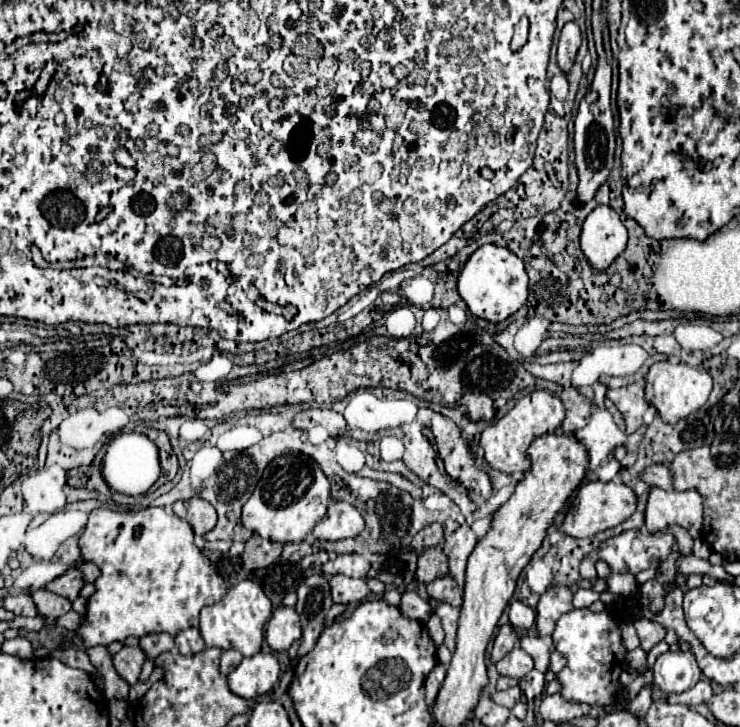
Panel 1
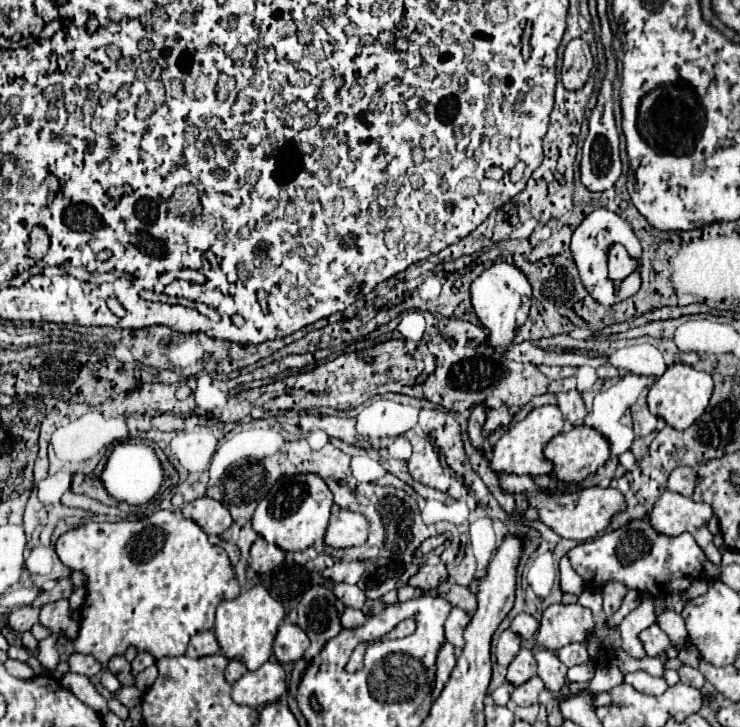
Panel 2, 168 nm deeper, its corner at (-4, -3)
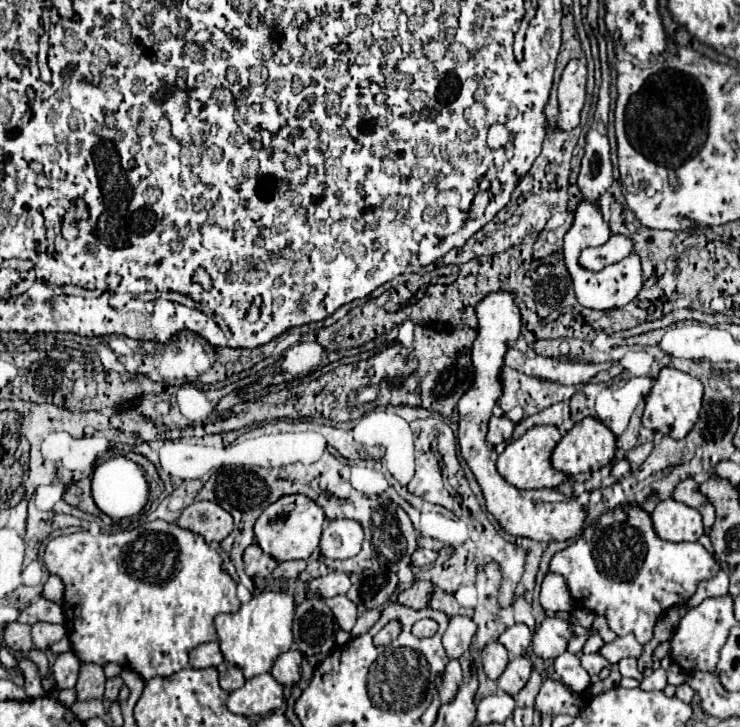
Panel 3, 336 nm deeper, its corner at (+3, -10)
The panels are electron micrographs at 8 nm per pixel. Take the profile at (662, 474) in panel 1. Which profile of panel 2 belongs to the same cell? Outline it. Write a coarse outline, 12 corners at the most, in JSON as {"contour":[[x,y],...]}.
{"contour":[[676,467],[668,477],[668,491],[690,497],[696,473]]}

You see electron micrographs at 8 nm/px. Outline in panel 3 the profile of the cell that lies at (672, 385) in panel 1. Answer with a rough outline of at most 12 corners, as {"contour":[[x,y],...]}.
{"contour":[[669,366],[645,398],[643,426],[685,438],[703,384]]}

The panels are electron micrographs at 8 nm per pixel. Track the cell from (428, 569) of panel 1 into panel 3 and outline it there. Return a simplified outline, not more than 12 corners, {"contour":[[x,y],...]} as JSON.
{"contour":[[419,580],[397,596],[413,610],[427,608],[433,584]]}

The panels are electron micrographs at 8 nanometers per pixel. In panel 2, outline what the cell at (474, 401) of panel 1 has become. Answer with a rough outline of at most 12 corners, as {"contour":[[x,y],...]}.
{"contour":[[508,407],[486,411],[486,433],[508,425]]}

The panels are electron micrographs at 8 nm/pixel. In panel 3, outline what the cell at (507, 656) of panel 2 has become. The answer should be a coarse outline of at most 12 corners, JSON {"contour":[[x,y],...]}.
{"contour":[[487,644],[481,662],[487,678],[497,680],[507,666],[503,644]]}

